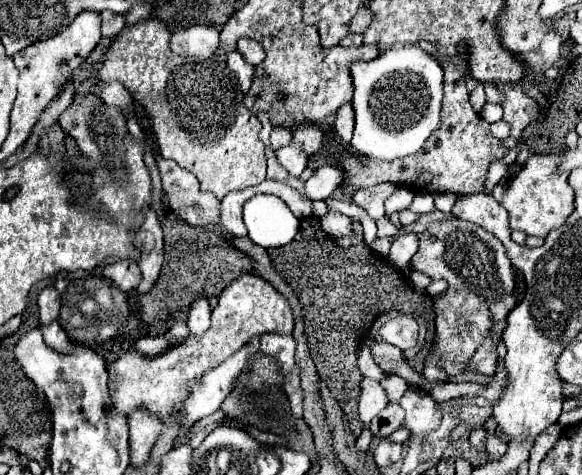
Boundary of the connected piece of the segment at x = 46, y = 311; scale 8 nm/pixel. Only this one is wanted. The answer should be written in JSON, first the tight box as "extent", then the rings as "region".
{"extent":[38,287,60,325],"region":[[[54,287],[44,289],[38,295],[38,307],[40,307],[40,325],[50,325],[60,315],[60,295]]]}

